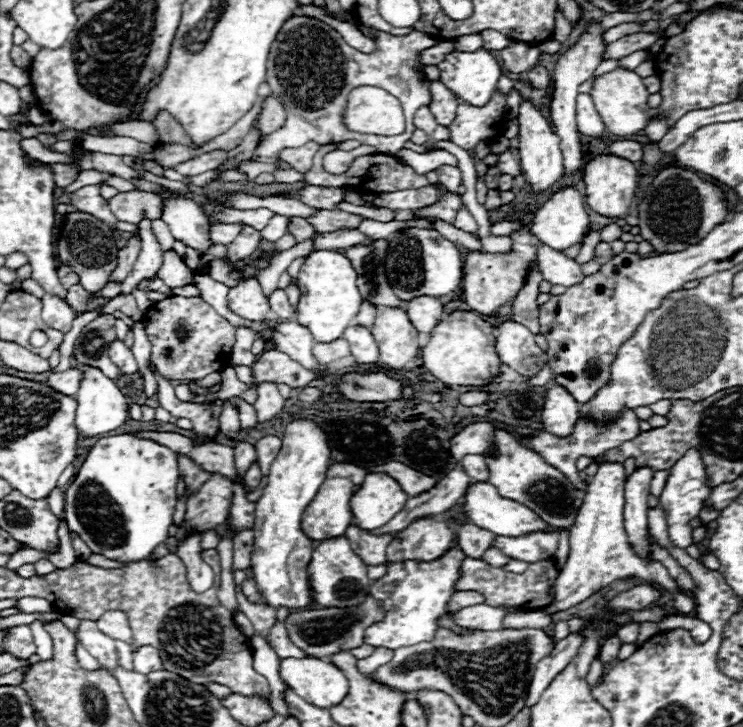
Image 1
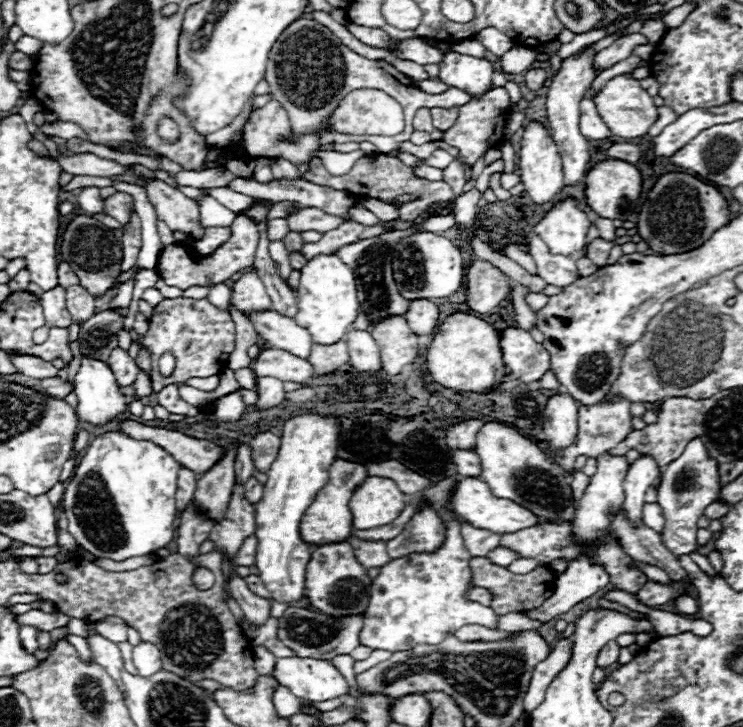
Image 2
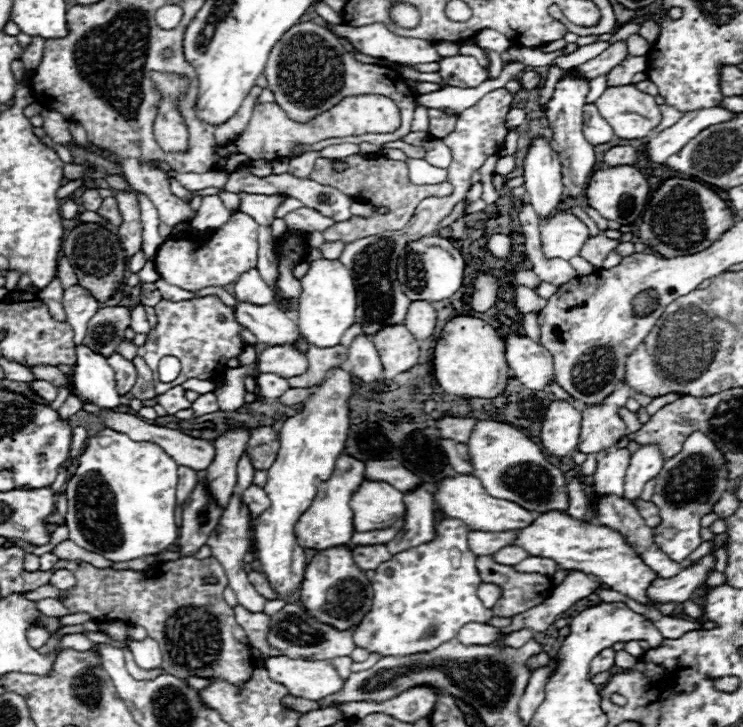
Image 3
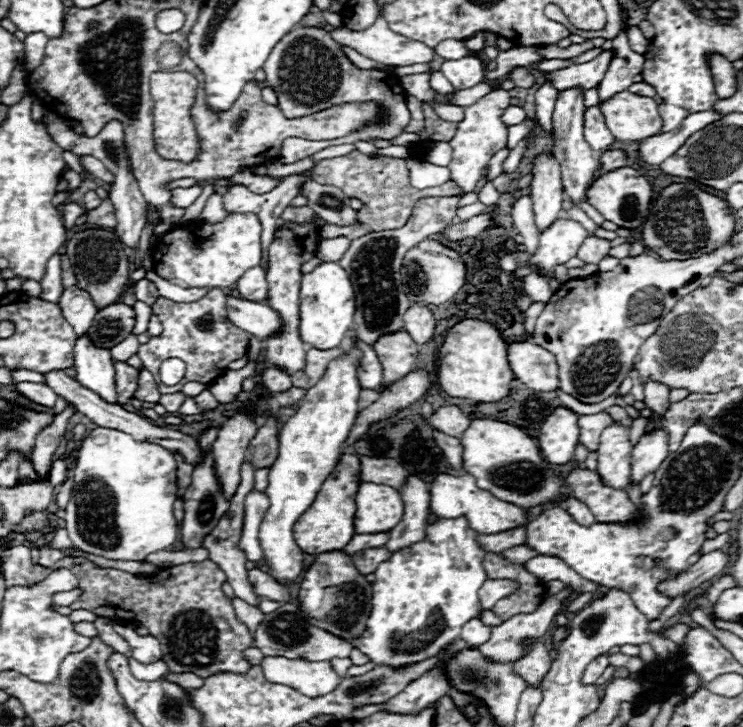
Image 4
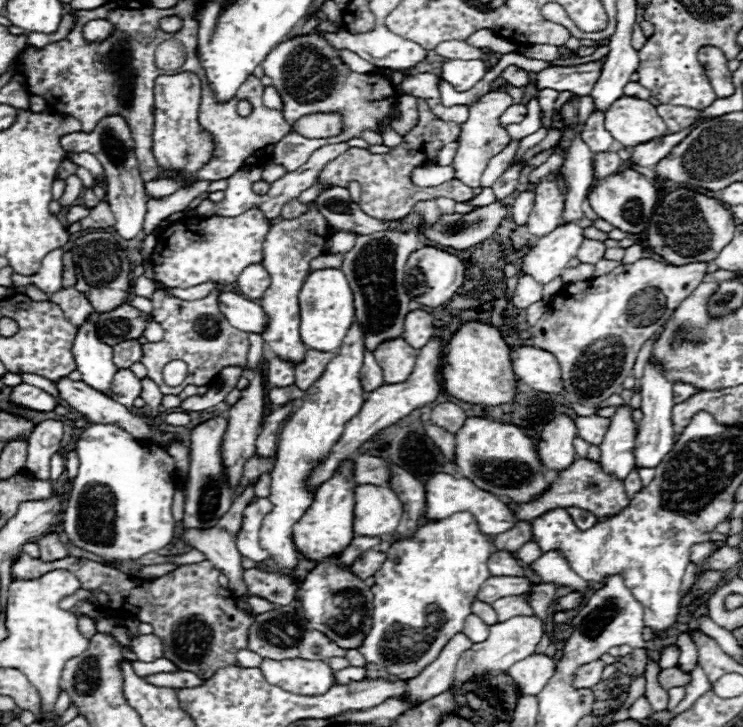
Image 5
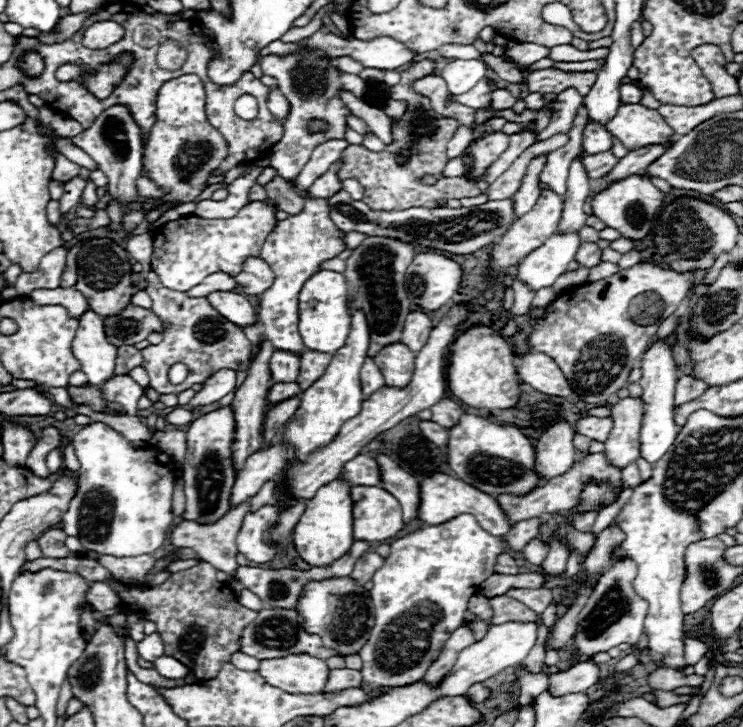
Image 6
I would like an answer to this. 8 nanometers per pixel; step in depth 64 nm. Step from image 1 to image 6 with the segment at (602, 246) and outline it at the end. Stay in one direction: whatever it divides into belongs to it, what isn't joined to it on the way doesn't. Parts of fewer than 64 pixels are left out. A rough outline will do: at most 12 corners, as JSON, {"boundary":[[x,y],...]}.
{"boundary":[[582,242],[574,260],[584,268],[600,264],[602,250]]}

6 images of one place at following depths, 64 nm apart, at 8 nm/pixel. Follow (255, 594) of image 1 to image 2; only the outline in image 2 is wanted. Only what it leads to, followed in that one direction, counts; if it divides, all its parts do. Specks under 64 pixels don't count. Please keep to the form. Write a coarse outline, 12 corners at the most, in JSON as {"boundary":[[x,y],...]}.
{"boundary":[[256,574],[246,576],[250,590],[270,600],[270,592]]}

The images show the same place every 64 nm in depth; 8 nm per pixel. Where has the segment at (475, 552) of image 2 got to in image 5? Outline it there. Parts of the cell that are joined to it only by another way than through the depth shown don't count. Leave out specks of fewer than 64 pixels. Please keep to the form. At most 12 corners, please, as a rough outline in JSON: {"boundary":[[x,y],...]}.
{"boundary":[[532,522],[494,536],[496,548],[520,550],[532,540]]}

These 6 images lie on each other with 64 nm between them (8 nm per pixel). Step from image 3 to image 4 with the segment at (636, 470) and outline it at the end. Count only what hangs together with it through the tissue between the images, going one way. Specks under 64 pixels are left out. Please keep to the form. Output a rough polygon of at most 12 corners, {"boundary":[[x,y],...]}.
{"boundary":[[666,428],[642,434],[630,478],[640,482],[668,456]]}

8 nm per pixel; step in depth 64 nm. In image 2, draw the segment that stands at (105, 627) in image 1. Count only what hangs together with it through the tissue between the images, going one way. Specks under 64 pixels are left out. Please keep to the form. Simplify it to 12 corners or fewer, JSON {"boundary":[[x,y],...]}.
{"boundary":[[118,616],[96,622],[100,636],[116,642],[128,640],[128,624]]}

